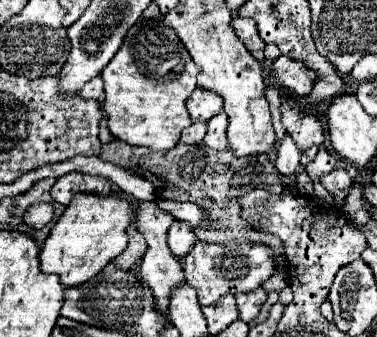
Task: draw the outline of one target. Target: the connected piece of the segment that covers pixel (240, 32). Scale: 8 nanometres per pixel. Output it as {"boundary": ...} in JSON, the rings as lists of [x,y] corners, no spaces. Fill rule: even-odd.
{"boundary":[[[234,16],[234,18],[230,20],[230,24],[232,24],[236,36],[238,36],[238,38],[244,42],[244,46],[248,48],[248,52],[250,52],[252,56],[256,56],[256,60],[258,60],[260,64],[264,64],[264,46],[266,46],[266,44],[264,44],[262,38],[258,36],[258,30],[256,30],[254,20]]]}

